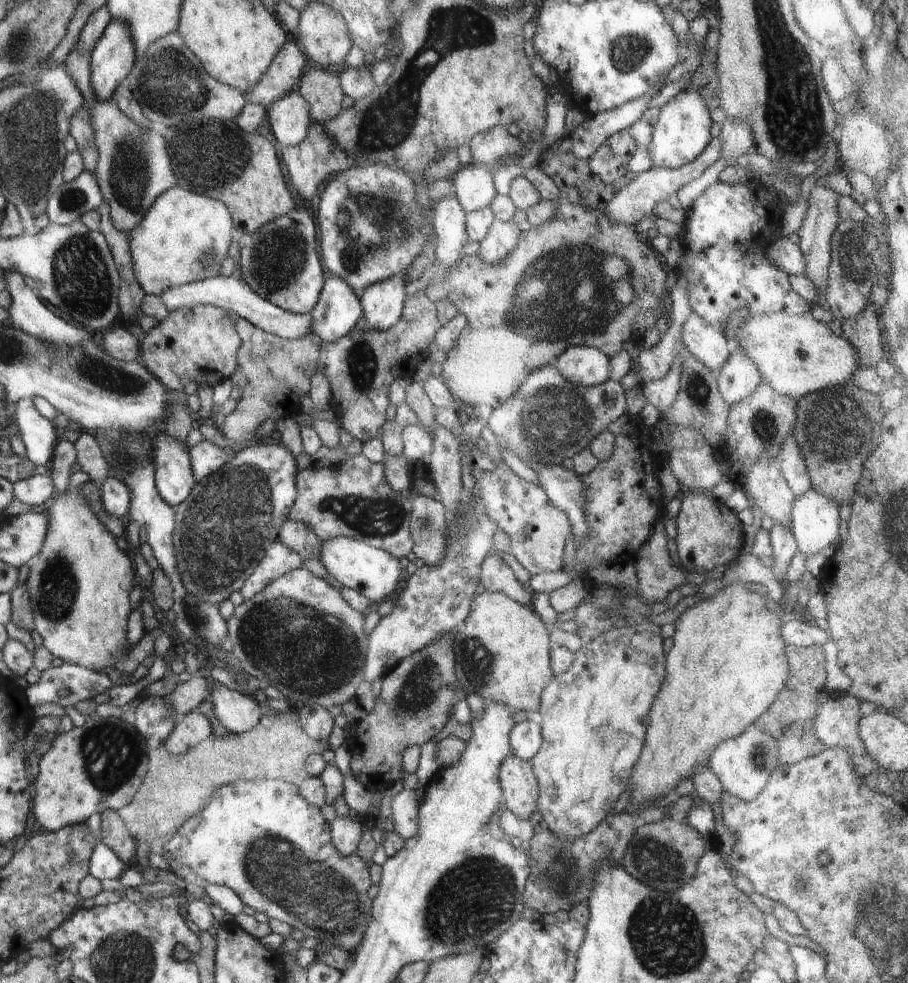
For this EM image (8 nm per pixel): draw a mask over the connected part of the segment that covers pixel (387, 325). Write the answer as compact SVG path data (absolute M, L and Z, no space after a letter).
M396 274L372 284L359 297L363 316L373 330L388 331L399 322L403 316L406 282L403 274Z

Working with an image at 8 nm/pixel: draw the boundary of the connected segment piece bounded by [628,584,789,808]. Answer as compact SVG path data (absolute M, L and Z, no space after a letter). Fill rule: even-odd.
M730 584L712 596L698 600L694 608L680 616L674 632L674 646L666 656L668 676L658 692L652 710L646 742L636 764L636 774L630 780L630 804L644 806L658 796L666 796L674 786L708 764L710 754L726 740L740 736L758 716L762 716L789 676L789 664L784 650L782 625L785 614L767 607L767 597L752 592L745 584Z

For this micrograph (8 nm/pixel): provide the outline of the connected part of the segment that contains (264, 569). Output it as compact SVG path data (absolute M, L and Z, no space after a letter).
M275 541L267 548L264 559L243 585L241 593L244 601L253 600L268 584L301 567L303 561L295 550L290 551L282 542Z

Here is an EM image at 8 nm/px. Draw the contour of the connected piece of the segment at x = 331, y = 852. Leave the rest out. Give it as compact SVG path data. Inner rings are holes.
M238 778L232 784L226 784L222 788L218 788L214 792L214 796L206 802L204 810L200 814L194 814L190 820L186 820L167 841L165 847L166 862L168 869L172 871L178 878L184 880L186 884L194 884L198 888L206 889L210 884L223 885L230 888L243 901L244 905L248 905L254 911L262 912L271 920L278 920L290 924L294 929L298 929L304 933L306 937L320 939L328 945L336 946L354 946L362 942L364 932L368 928L368 919L371 916L371 900L367 898L367 891L371 888L371 879L369 867L371 863L361 860L361 857L352 854L346 857L339 856L331 842L330 826L327 824L320 812L320 809L310 805L305 798L299 794L298 787L281 779L260 779L254 782L244 782L242 778Z

